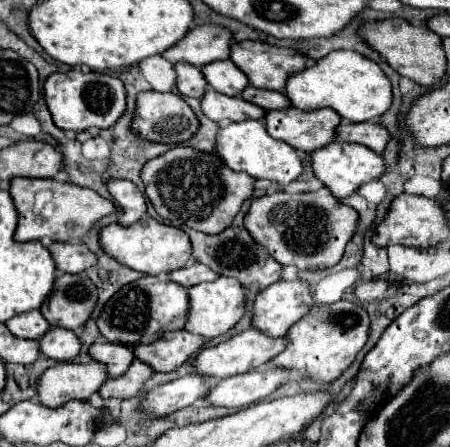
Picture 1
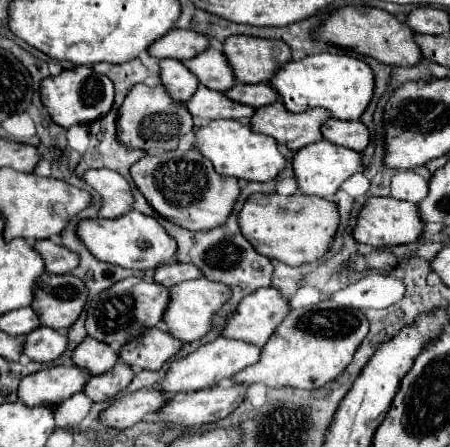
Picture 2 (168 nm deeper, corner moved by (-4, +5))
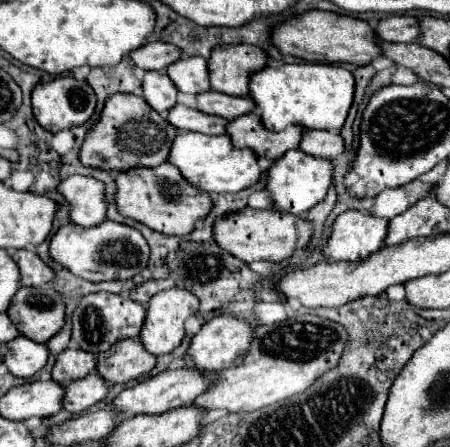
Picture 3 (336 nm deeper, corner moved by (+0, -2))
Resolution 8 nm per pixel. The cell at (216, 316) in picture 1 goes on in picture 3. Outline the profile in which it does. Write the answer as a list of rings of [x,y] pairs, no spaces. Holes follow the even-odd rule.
[[[170,288],[164,292],[158,292],[156,296],[152,296],[152,300],[148,302],[148,314],[142,326],[142,344],[146,346],[148,352],[160,356],[160,354],[168,354],[174,348],[180,346],[182,338],[186,336],[186,328],[184,322],[186,318],[194,316],[200,308],[200,300],[196,300],[196,296],[192,296],[192,292],[184,292],[180,288]]]

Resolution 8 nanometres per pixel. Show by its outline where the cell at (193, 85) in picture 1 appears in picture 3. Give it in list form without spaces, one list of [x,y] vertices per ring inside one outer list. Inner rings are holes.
[[[156,70],[146,72],[142,88],[144,88],[144,100],[162,116],[166,116],[166,112],[176,104],[178,88],[174,88],[166,72]]]

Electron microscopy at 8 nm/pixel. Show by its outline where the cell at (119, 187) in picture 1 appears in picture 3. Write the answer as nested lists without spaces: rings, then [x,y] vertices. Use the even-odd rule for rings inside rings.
[[[68,176],[60,182],[58,190],[72,204],[70,216],[74,224],[98,226],[106,220],[108,200],[104,196],[104,182],[92,176]]]

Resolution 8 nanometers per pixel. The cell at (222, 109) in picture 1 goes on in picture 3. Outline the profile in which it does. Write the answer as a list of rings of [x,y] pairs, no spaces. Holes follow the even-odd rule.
[[[176,104],[168,112],[168,122],[174,124],[178,130],[192,130],[192,132],[202,132],[202,134],[224,134],[226,124],[228,124],[228,120],[220,116],[212,116],[196,108],[182,106],[182,104]]]

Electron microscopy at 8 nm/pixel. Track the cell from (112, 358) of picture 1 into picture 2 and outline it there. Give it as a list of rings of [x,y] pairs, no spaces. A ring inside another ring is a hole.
[[[86,337],[72,351],[72,363],[80,369],[86,369],[90,375],[100,375],[112,369],[118,363],[118,357],[116,357],[116,351],[110,349],[110,345],[104,345],[92,337]]]

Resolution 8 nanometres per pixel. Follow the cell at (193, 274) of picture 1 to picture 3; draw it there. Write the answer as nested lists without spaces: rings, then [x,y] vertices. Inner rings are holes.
[[[166,278],[166,280],[148,280],[148,282],[142,282],[140,286],[136,286],[130,298],[136,300],[136,302],[140,302],[140,304],[148,304],[148,300],[150,300],[156,292],[168,290],[168,288],[174,288],[174,286],[176,286],[176,284],[174,284],[172,278]]]

